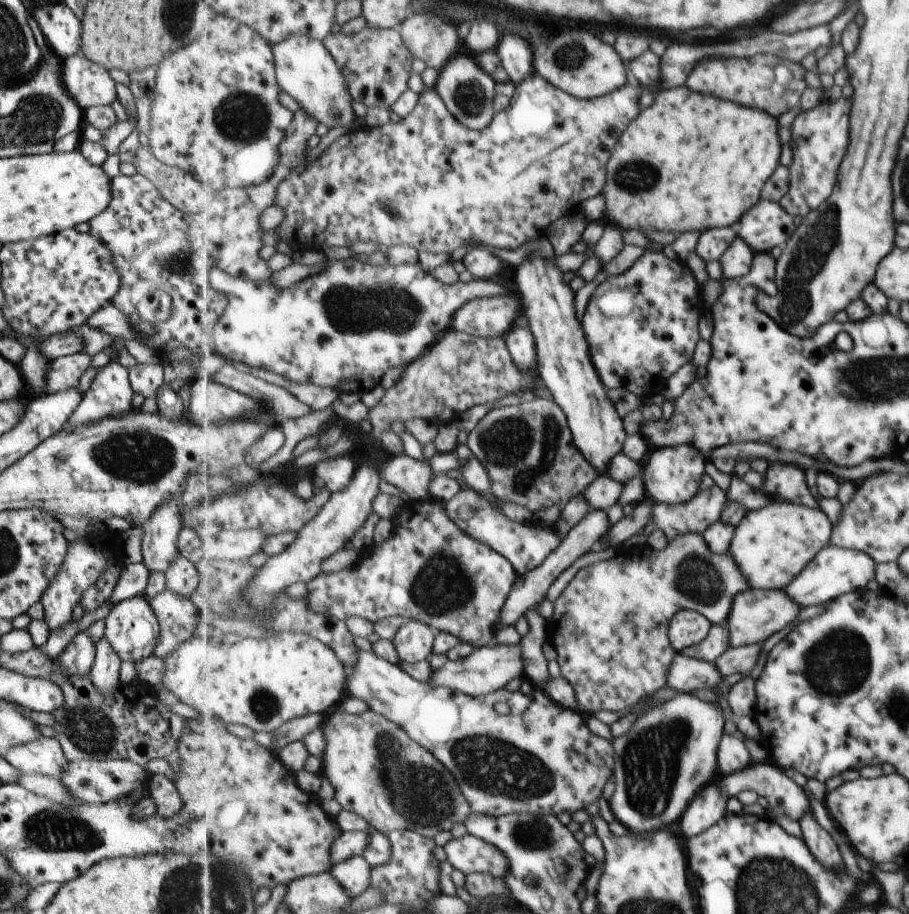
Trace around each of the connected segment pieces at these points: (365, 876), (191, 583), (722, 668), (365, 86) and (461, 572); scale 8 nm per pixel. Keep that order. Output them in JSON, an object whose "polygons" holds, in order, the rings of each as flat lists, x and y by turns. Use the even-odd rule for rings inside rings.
{"polygons":[[[355,856,344,862,333,865,330,871,333,876,351,892,351,896,358,898,372,887,373,866,364,856]],[[180,553,169,564,164,576,165,588,183,596,183,598,190,598,198,584,198,575,194,564,183,558]],[[761,643,740,648,729,648,713,664,719,668,719,672,725,677,731,676,731,674,749,677,749,674,753,672,753,668,757,666,761,650]],[[367,26,354,35,346,35,343,31,330,34,323,41,344,70,352,97,367,108,391,109,401,95,409,90,408,82,413,74,411,70,415,56,398,28,374,29]],[[412,500,395,519,391,520,394,531,384,542,372,549,361,552,360,560,354,568,325,574,322,572,307,585,309,608,317,614,347,620,349,616,359,616,371,623,389,616,416,619,431,625,437,632,451,632,463,643,469,642,475,648,494,644,495,628,501,620,501,610,505,607,509,594,519,578,513,564,490,548,469,536,449,518,445,503,440,501]]]}

